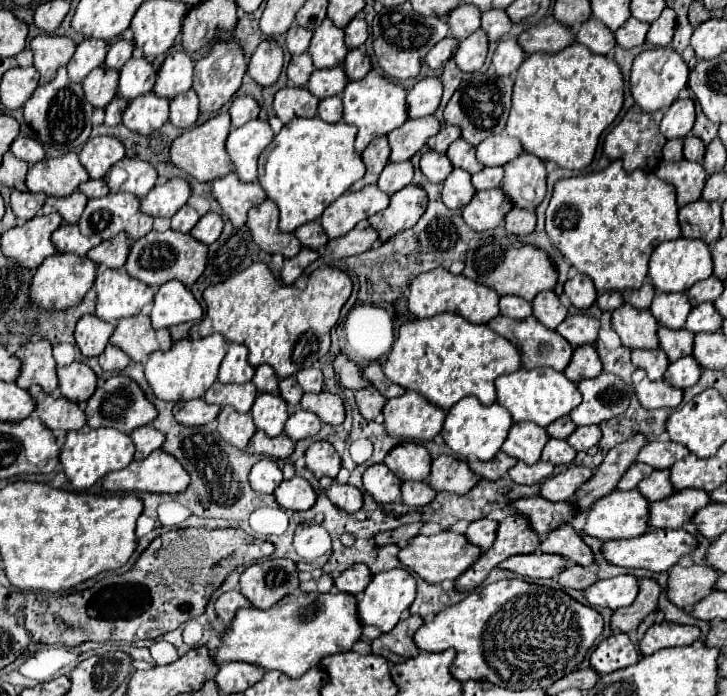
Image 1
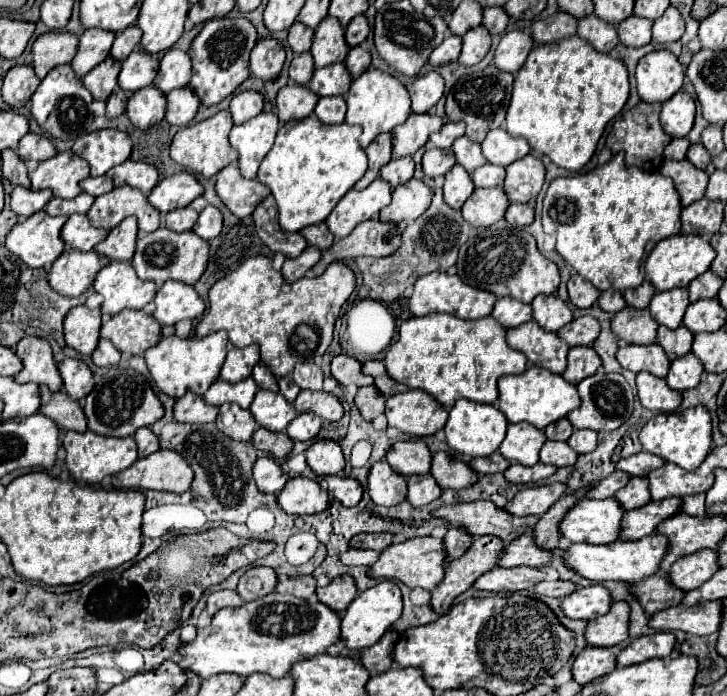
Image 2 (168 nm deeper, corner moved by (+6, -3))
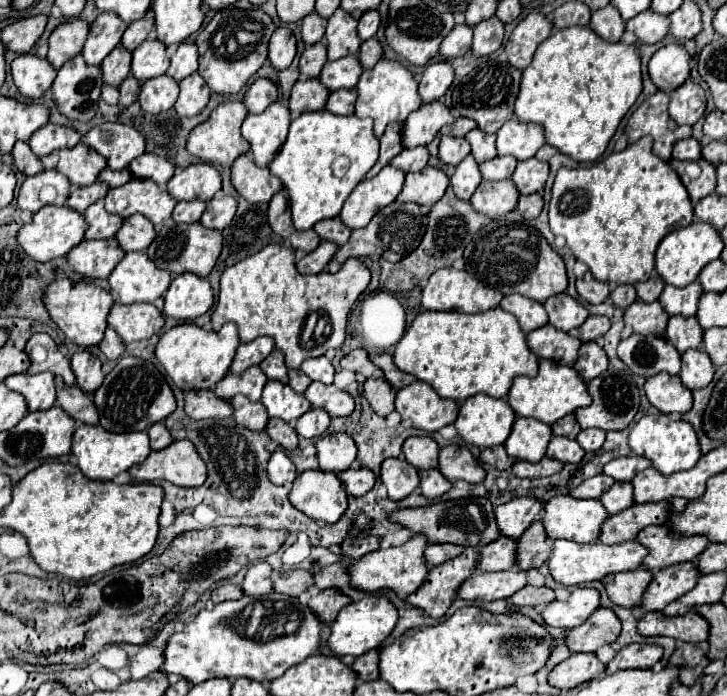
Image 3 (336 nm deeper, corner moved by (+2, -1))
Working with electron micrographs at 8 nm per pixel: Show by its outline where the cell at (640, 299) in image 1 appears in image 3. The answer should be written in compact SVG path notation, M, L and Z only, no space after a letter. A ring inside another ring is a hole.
M652 274L650 280L636 284L638 300L640 300L640 302L646 302L646 304L658 300L658 296L662 294L662 290L664 290L664 282L662 282L662 278L660 278L658 274Z

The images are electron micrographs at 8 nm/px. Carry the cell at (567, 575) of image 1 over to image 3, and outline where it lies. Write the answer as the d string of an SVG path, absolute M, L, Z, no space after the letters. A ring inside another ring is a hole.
M526 586L522 590L518 590L516 594L510 596L510 602L516 604L516 606L524 606L524 604L530 604L530 606L536 606L536 608L542 608L546 606L548 602L552 602L556 598L554 590L548 588L548 586Z

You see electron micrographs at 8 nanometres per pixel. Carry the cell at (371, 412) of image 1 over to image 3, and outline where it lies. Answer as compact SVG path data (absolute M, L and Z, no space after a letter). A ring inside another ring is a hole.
M384 378L366 380L364 386L362 386L362 396L370 402L372 410L378 416L388 416L394 410L394 396L396 394L394 394L392 386Z

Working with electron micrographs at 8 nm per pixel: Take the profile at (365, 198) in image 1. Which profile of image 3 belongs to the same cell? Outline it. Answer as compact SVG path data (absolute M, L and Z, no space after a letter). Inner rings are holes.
M392 166L382 168L374 178L362 180L354 192L346 198L340 220L354 228L364 228L372 216L382 210L384 206L392 204L402 190L404 184L404 172Z

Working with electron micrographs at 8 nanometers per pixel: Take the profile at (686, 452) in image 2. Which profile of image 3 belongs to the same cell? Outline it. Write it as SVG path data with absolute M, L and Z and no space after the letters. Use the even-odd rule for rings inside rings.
M646 414L640 422L630 430L630 448L638 456L646 456L652 460L652 466L662 474L672 474L678 470L690 470L698 464L702 452L698 436L690 422L672 420L668 414Z

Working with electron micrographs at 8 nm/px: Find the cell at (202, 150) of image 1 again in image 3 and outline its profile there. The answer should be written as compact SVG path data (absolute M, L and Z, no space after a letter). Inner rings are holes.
M226 102L226 104L220 104L216 110L212 110L212 114L210 114L210 118L206 120L206 122L202 122L202 124L198 124L192 132L190 132L190 136L188 136L188 142L186 142L186 150L192 154L192 156L196 156L196 158L200 158L200 160L204 160L204 162L210 162L210 164L218 164L218 166L222 166L222 168L230 168L232 166L232 162L238 158L238 156L242 156L242 154L246 154L248 152L248 148L250 148L250 144L242 138L242 134L240 134L240 124L242 124L242 120L246 118L246 106L242 104L242 102Z

